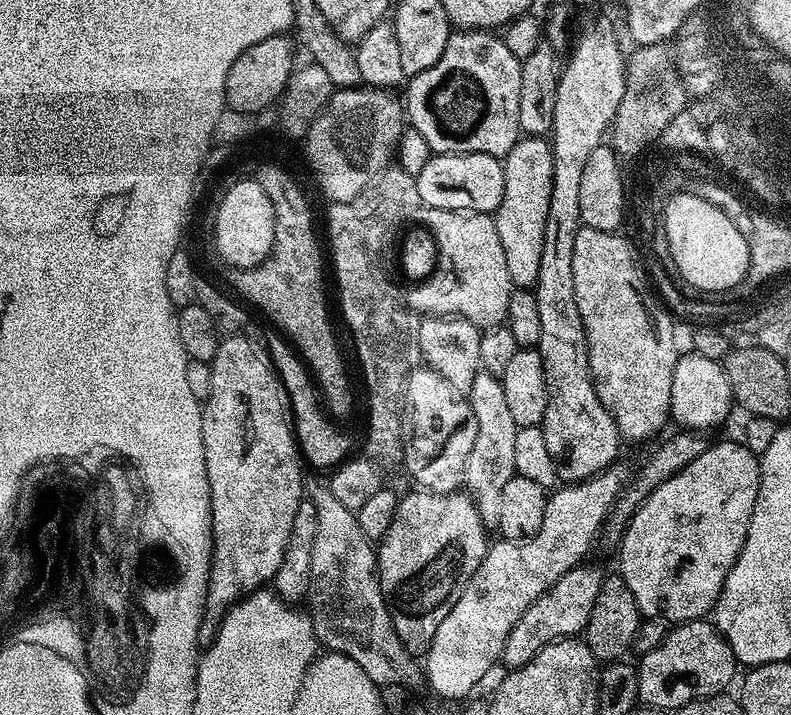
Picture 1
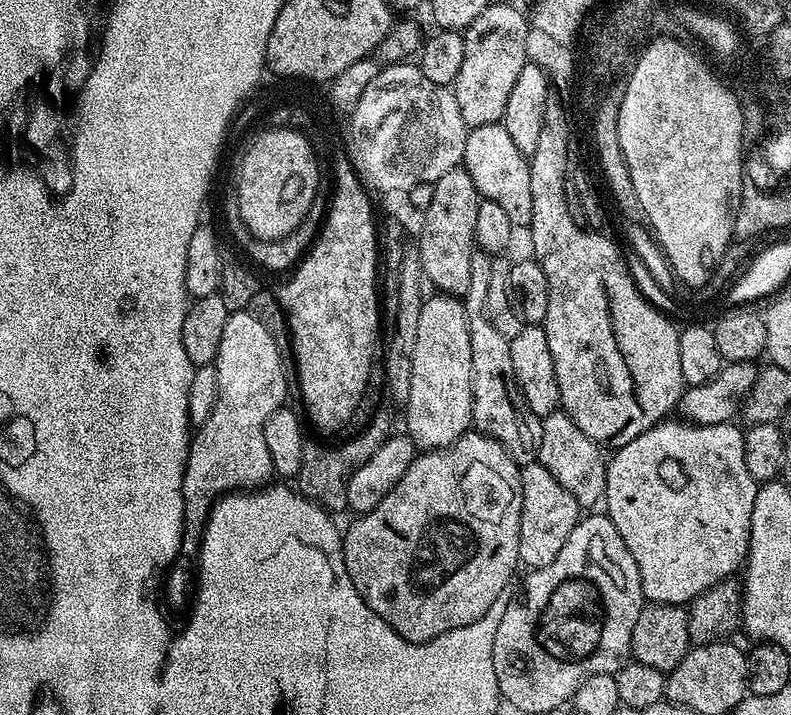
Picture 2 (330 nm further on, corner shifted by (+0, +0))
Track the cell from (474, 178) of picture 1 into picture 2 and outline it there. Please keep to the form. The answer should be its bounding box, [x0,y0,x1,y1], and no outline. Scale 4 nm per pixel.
[462,123,534,230]

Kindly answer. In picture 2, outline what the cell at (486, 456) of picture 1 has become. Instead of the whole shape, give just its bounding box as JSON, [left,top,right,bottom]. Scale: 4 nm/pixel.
[462,251,542,465]

